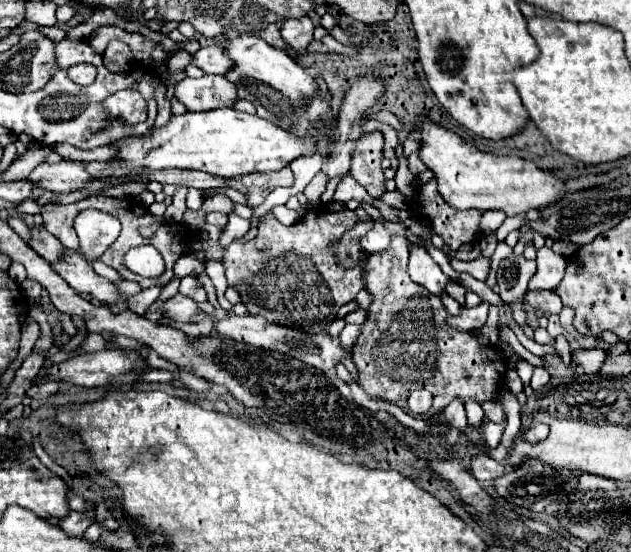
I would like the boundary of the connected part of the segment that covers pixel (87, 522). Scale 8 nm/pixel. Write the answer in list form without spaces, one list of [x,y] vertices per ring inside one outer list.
[[[87,506],[87,514],[71,512],[67,518],[59,520],[59,528],[65,530],[69,536],[81,536],[93,524],[93,508]]]

